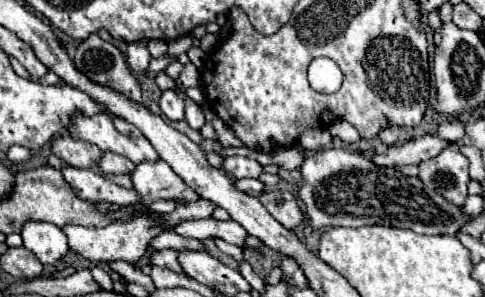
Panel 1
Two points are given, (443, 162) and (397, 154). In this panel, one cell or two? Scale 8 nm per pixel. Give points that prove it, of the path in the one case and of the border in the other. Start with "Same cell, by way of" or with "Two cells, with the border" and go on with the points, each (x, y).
Two cells, with the border (418, 166), (420, 163), (422, 163), (422, 161), (428, 161), (428, 159), (436, 157), (438, 153), (443, 152), (443, 150), (450, 147), (451, 144)

